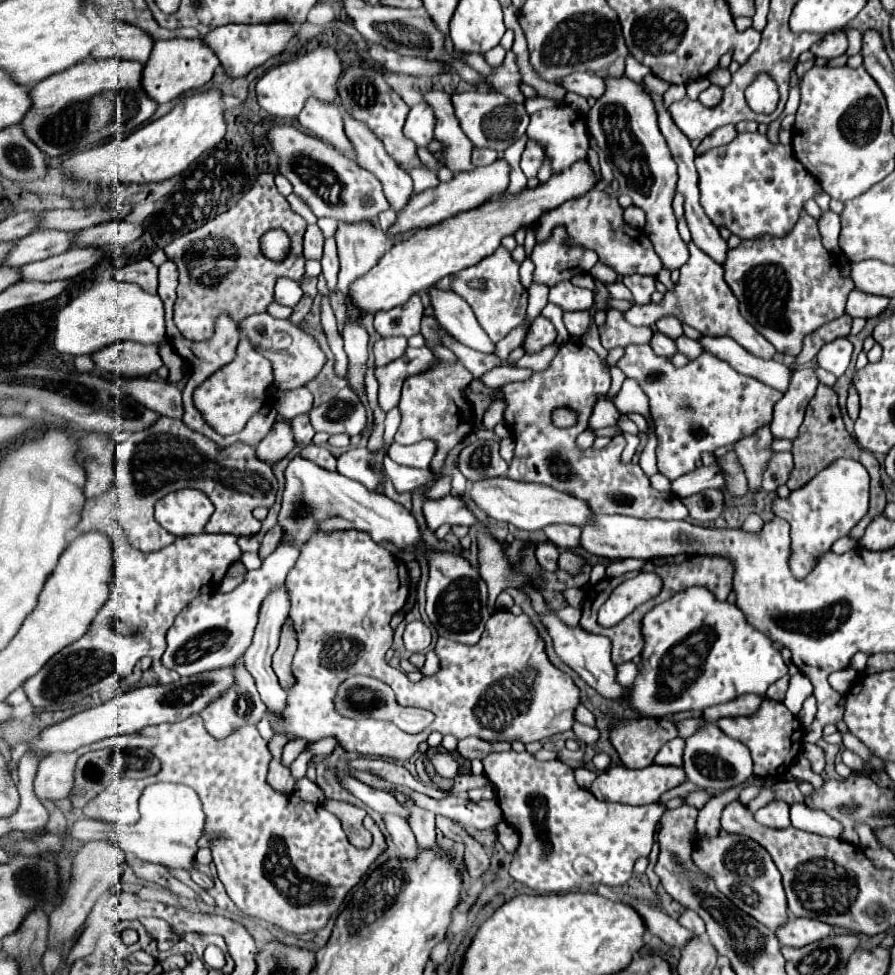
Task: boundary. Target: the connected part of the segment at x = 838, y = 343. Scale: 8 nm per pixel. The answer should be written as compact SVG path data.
M839 338L821 348L821 352L817 354L817 362L819 362L819 368L839 378L849 366L851 354L853 354L853 344L849 342L849 338Z

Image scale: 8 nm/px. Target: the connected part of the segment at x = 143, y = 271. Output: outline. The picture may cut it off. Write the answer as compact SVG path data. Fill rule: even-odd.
M147 258L133 262L121 270L115 272L115 278L119 282L133 282L139 284L143 290L147 290L149 294L157 294L157 266L151 264Z

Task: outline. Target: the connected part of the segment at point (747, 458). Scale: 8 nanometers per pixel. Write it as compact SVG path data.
M761 428L755 436L751 436L751 440L739 440L739 444L735 444L735 454L747 474L751 492L761 490L763 472L767 468L769 458L773 456L773 450L769 450L769 448L771 448L771 430L769 428Z

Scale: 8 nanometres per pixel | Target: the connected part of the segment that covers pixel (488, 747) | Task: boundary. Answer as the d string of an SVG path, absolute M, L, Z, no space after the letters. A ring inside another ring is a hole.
M463 738L463 740L459 740L457 750L467 760L473 760L473 758L481 760L489 752L511 750L511 744L509 742L487 742L487 740L481 740L481 738Z

